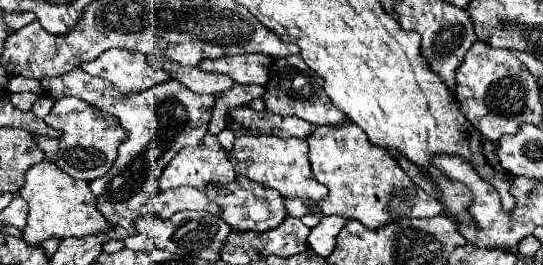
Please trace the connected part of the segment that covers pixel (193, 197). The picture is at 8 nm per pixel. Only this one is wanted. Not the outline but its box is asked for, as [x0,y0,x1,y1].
[156,188,222,218]

